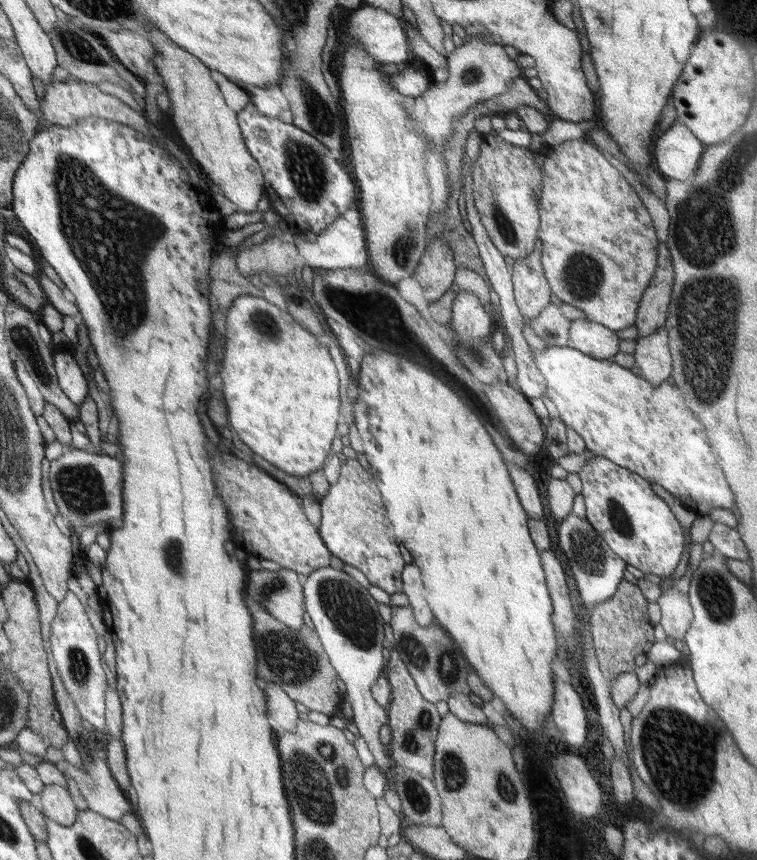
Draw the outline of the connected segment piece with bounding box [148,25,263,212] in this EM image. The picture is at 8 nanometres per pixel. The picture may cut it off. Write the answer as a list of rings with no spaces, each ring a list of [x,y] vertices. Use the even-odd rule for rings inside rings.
[[[155,25],[148,28],[148,36],[150,36],[153,46],[157,48],[157,56],[155,56],[156,70],[161,76],[162,85],[168,96],[171,109],[171,127],[174,127],[182,138],[184,145],[187,146],[190,156],[205,173],[210,184],[216,184],[222,192],[222,195],[231,203],[237,206],[241,212],[253,212],[256,210],[255,204],[263,194],[263,178],[261,178],[260,165],[247,149],[244,140],[241,140],[239,128],[237,128],[237,118],[235,111],[225,106],[223,97],[220,95],[216,82],[211,78],[211,73],[207,66],[201,64],[195,56],[184,52],[177,46],[160,28]]]

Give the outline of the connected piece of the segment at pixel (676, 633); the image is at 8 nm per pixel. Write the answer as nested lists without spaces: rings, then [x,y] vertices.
[[[670,588],[663,592],[656,600],[660,608],[660,625],[666,636],[683,640],[685,631],[692,621],[692,610],[688,601],[688,595],[679,593]]]

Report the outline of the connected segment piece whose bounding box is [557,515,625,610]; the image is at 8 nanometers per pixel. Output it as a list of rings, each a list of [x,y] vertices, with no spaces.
[[[576,515],[566,516],[558,525],[557,538],[561,552],[567,558],[567,564],[576,582],[583,606],[589,610],[596,602],[607,600],[622,581],[621,574],[625,570],[625,561],[621,560],[597,534],[588,520]]]

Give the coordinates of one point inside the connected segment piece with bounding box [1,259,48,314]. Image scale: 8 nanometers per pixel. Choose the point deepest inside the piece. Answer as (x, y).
(25, 289)

